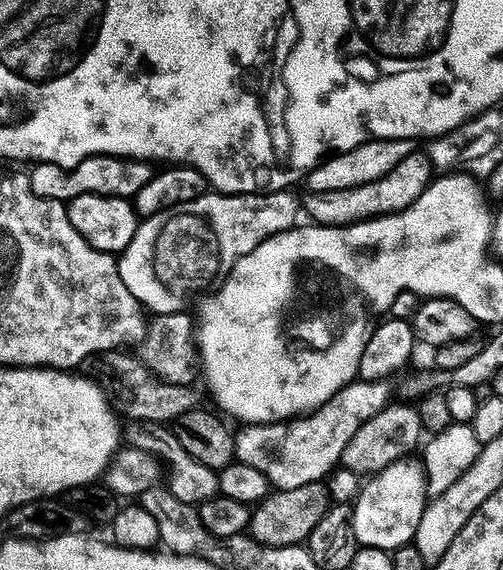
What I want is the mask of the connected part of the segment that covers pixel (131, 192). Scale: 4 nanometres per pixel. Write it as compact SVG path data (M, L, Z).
M90 156L77 166L66 168L56 164L36 163L30 169L33 194L50 200L69 201L81 194L97 194L98 196L116 196L122 200L131 200L145 182L153 175L153 168L146 160L130 160L128 156Z

